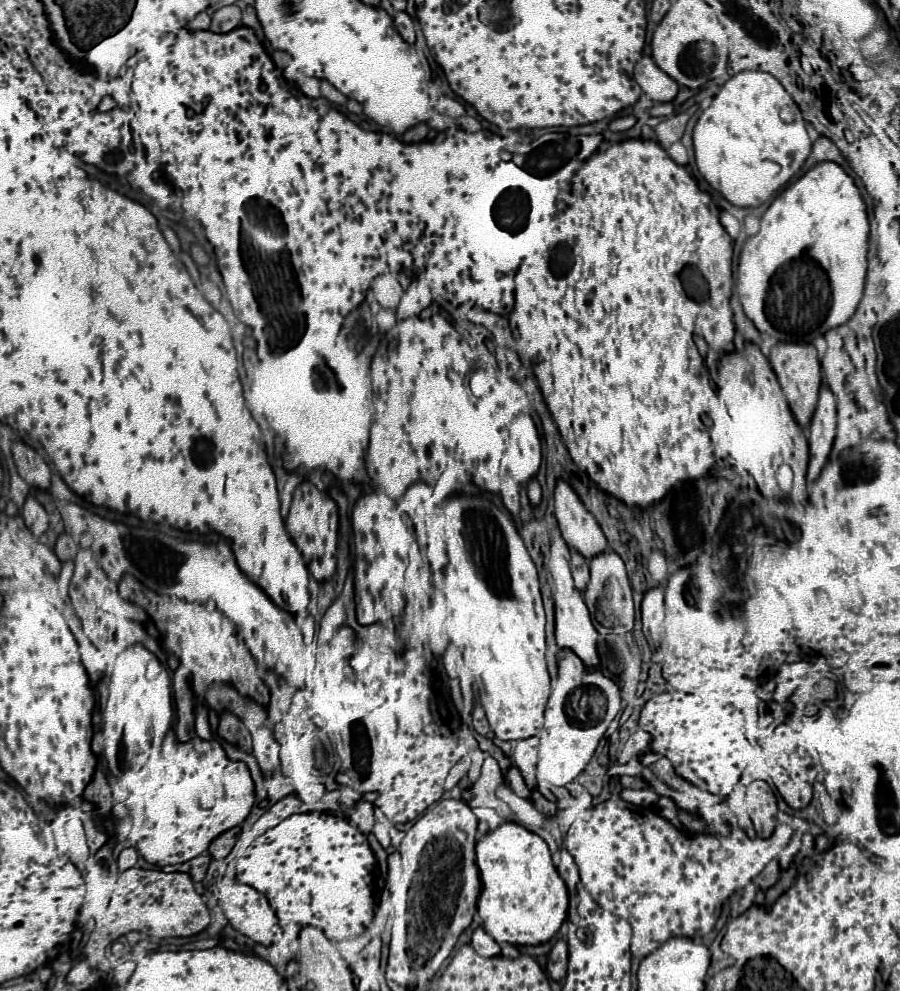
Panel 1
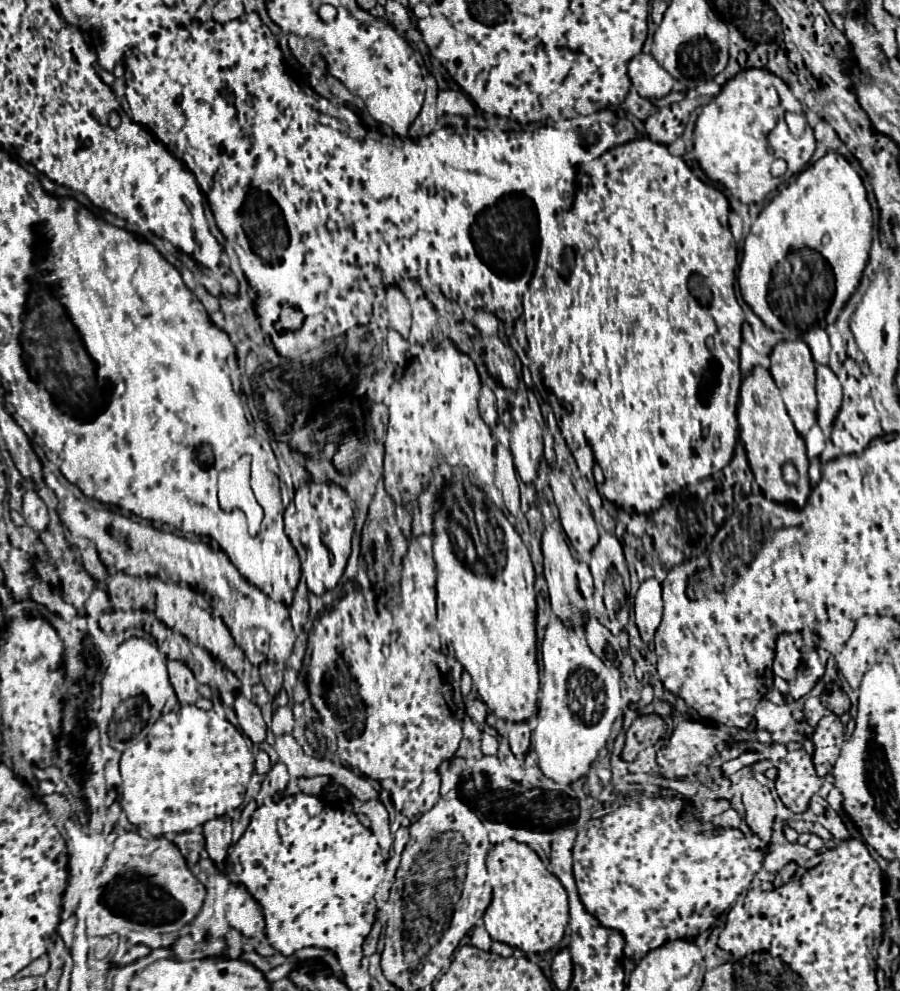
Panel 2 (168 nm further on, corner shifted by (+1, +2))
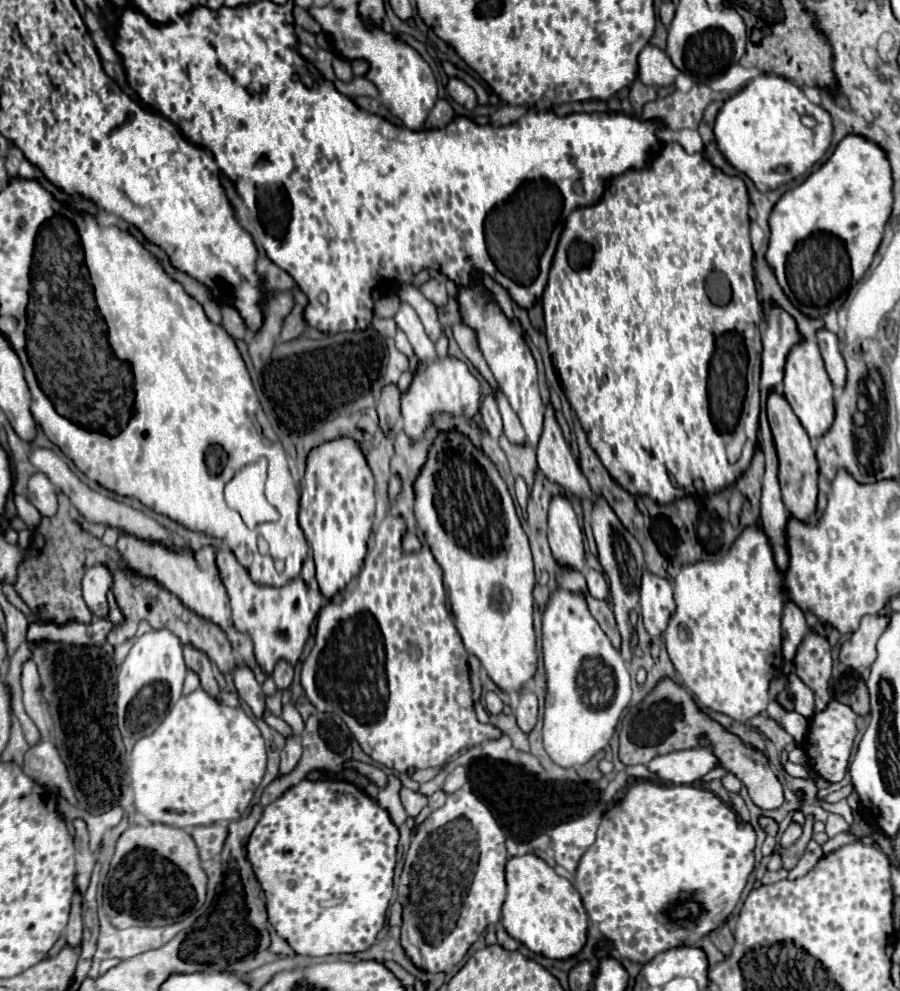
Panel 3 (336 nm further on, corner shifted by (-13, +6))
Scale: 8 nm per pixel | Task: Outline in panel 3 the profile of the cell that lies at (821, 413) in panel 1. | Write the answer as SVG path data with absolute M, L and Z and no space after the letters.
M822 329L818 331L818 345L820 345L820 351L822 351L822 359L826 363L826 371L828 371L828 377L832 381L832 387L834 389L844 389L846 385L846 361L840 353L840 341L834 333Z

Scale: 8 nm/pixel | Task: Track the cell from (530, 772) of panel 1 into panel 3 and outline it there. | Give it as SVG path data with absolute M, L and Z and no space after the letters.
M522 689L520 693L520 705L516 709L516 719L518 719L518 727L528 735L538 721L538 701L536 695L530 689Z

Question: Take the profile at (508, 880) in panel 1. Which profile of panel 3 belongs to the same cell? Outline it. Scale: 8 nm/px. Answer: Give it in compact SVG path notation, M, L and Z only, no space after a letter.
M522 855L508 859L506 884L502 925L510 937L524 943L530 951L550 959L568 959L582 949L586 943L588 915L584 911L580 893L566 877L560 877L538 855Z

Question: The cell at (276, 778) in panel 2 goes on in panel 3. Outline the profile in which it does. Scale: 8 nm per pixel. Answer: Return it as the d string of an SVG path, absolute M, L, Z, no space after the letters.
M298 735L294 737L288 737L286 739L286 747L282 749L282 763L280 763L280 773L282 775L288 775L294 771L294 767L298 765L302 757L302 745L300 745L300 739Z

